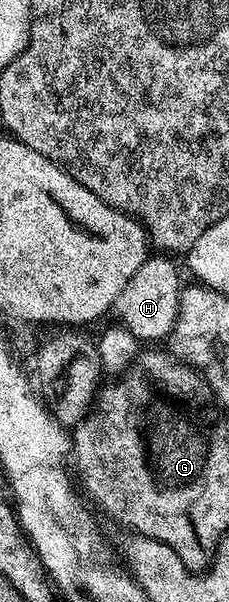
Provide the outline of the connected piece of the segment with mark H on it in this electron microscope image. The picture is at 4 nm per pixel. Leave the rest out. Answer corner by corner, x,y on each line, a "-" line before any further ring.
150,257
130,277
126,289
116,299
115,310
120,311
119,320
128,327
130,333
138,341
144,339
164,339
171,336
172,330
176,328
176,318
180,312
180,271
171,263
171,258

